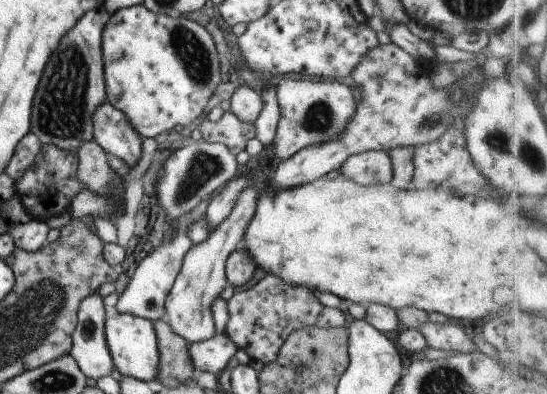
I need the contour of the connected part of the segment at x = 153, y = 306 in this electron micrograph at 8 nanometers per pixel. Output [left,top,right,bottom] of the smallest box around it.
[115,201,206,322]

